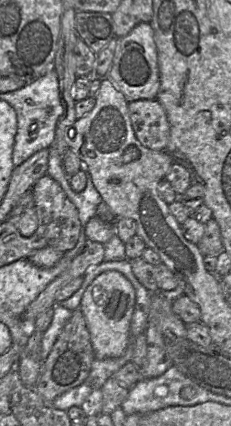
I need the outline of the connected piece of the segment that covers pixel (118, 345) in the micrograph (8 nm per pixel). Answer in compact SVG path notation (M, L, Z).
M111 270L100 274L86 289L80 304L96 359L120 357L130 339L130 323L136 302L132 283L120 272Z

